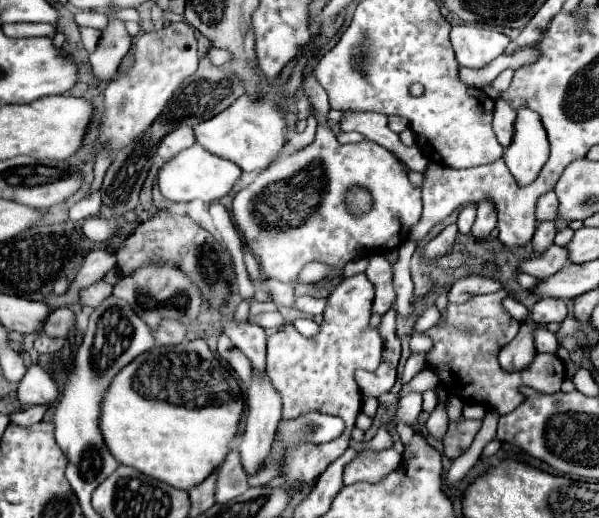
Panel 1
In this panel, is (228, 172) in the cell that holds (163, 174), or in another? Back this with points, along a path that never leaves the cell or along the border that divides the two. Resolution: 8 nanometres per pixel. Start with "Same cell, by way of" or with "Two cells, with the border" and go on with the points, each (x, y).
Same cell, by way of (196, 182)

